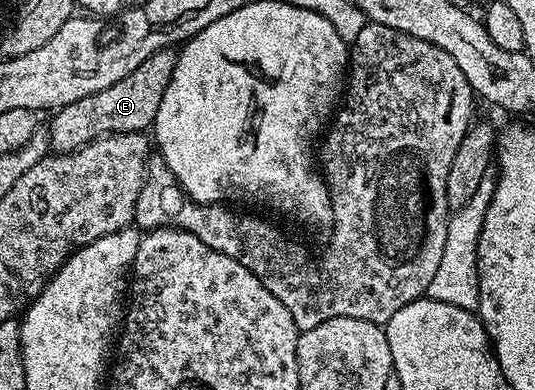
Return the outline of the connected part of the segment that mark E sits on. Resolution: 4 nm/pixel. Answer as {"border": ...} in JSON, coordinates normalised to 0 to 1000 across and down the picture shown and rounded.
{"border":[[[318,121],[303,123],[279,144],[256,179],[207,215],[204,226],[112,274],[92,326],[93,377],[108,392],[129,392],[194,344],[236,344],[241,336],[265,341],[284,326],[312,215],[325,190],[331,141]]]}

